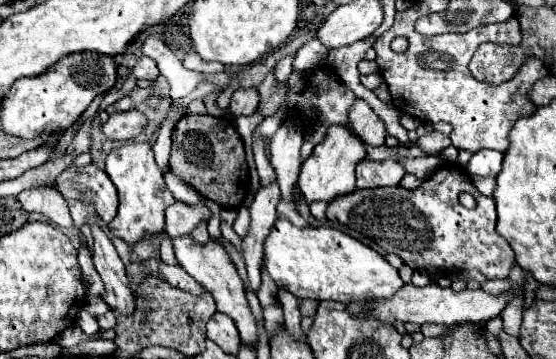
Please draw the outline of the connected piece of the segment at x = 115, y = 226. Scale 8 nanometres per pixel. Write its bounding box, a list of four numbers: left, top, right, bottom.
[105,142,175,246]

